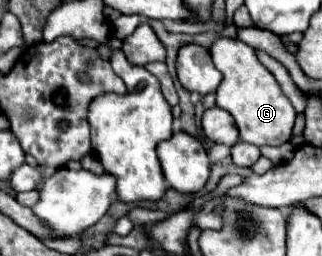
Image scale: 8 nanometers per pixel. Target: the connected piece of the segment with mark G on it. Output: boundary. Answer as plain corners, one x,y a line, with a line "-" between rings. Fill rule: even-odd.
216,37
210,47
216,69
222,73
222,83
216,91
216,105
228,111
240,131
240,141
262,145
282,145
290,141
296,111
290,99
280,89
276,77
258,61
254,49
240,39

